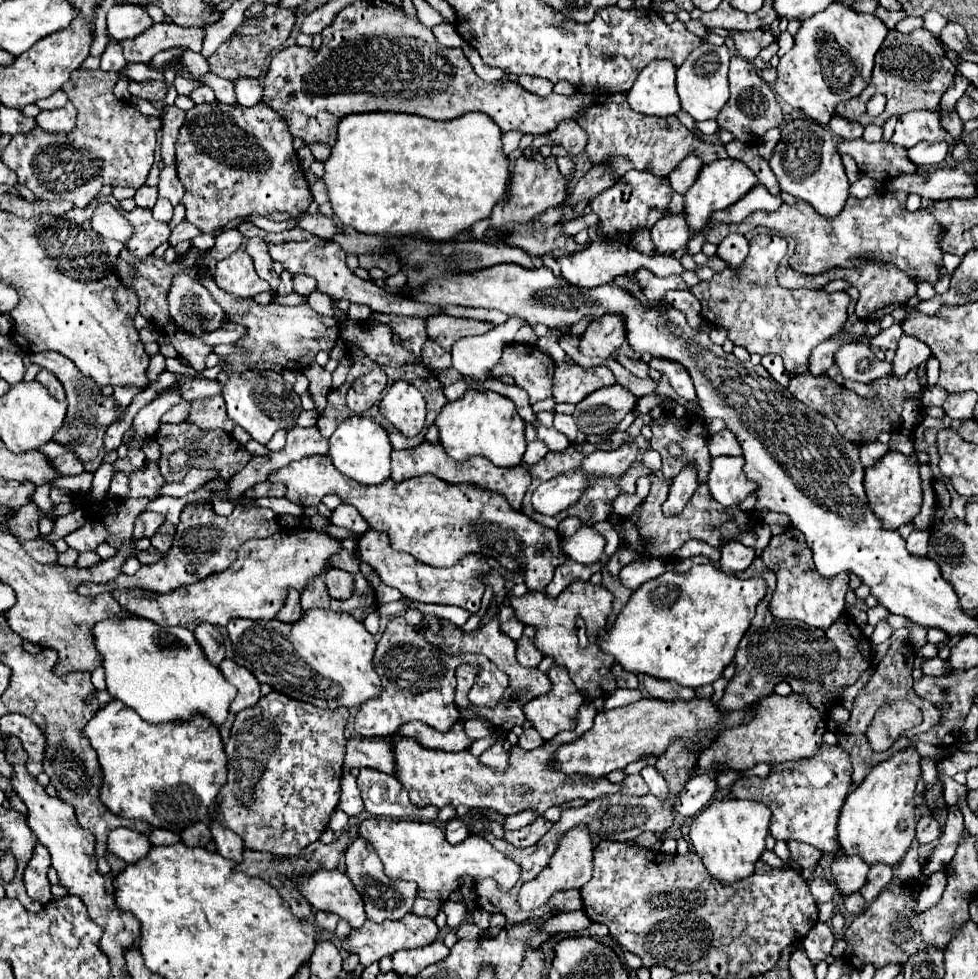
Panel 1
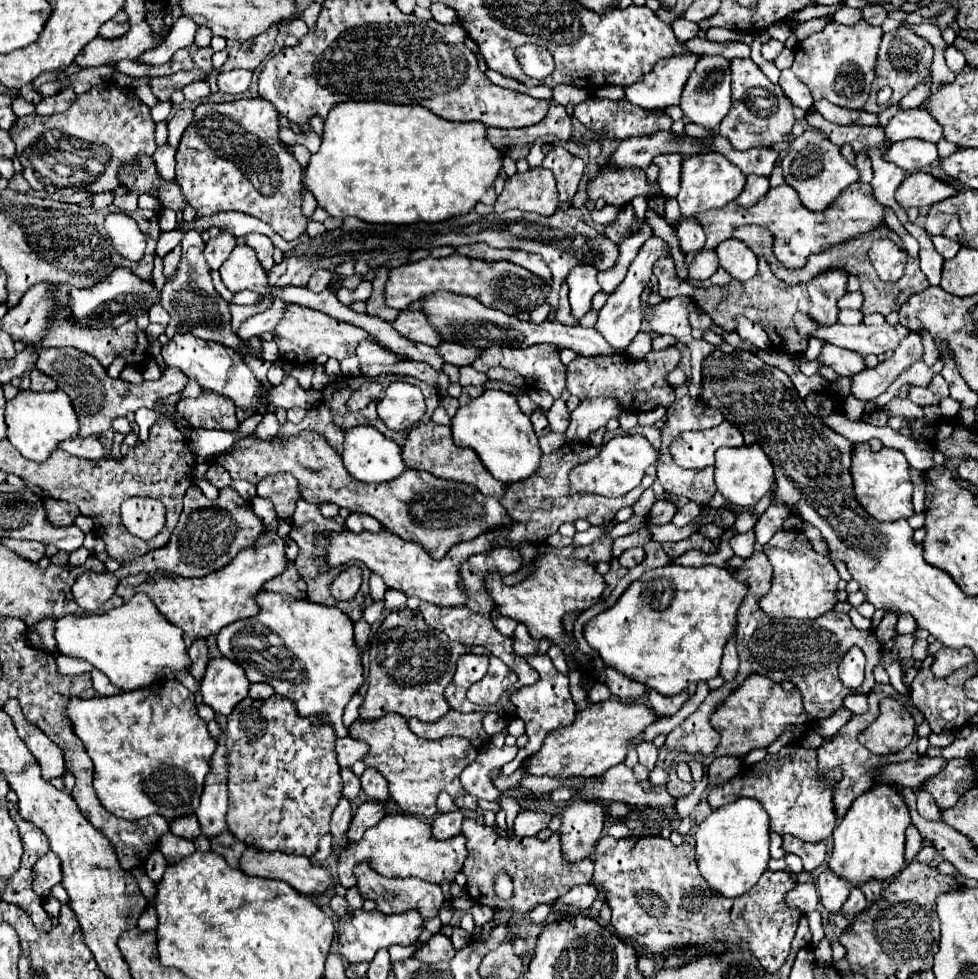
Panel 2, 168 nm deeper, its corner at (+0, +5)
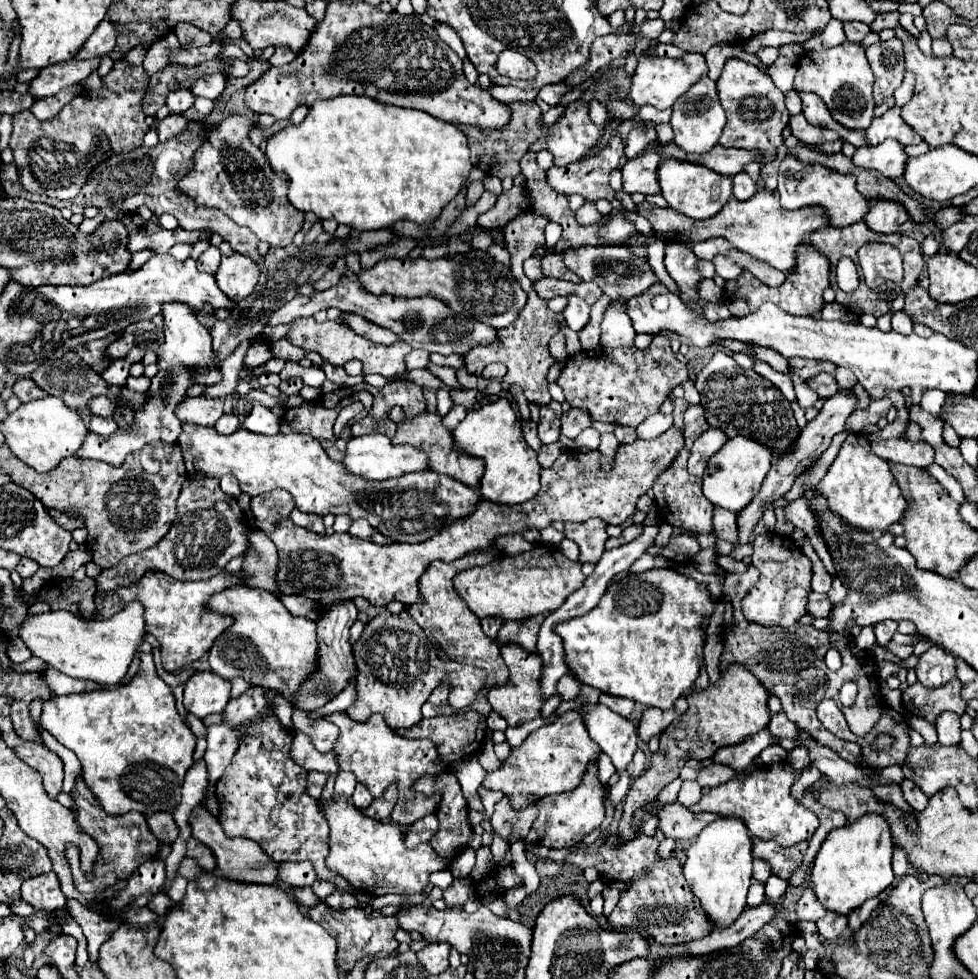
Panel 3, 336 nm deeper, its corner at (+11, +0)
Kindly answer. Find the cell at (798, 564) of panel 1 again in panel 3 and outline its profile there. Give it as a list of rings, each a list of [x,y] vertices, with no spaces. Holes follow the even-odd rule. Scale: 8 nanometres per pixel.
[[[767,533],[767,535],[757,535],[753,541],[753,555],[751,555],[751,563],[759,569],[761,577],[757,581],[757,585],[745,595],[745,599],[741,601],[743,607],[743,615],[757,625],[765,625],[765,627],[791,627],[795,625],[803,615],[805,615],[805,605],[807,605],[807,595],[811,593],[811,561],[803,555],[803,551],[799,549],[799,545],[795,545],[793,539],[783,537],[779,533]]]

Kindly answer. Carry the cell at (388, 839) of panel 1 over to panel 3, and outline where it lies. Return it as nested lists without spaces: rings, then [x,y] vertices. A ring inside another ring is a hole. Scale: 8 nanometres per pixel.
[[[343,797],[319,803],[331,827],[329,855],[325,863],[331,871],[343,875],[357,891],[365,891],[373,897],[387,893],[415,895],[429,885],[429,875],[433,871],[441,871],[449,865],[445,859],[437,857],[437,853],[429,847],[429,843],[421,843],[415,849],[407,849],[405,835],[397,825],[375,821],[363,815],[355,805],[351,805]],[[329,803],[343,803],[343,805],[329,811]]]

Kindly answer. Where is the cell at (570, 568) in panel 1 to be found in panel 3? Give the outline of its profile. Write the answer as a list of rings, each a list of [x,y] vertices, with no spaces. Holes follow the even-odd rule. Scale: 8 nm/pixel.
[[[565,523],[565,537],[581,549],[581,563],[597,563],[605,551],[607,523]]]

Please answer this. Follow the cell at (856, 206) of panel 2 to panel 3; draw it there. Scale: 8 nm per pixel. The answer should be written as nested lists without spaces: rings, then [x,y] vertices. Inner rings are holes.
[[[761,189],[757,191],[749,201],[737,201],[731,197],[727,205],[713,217],[697,221],[691,217],[685,217],[683,213],[671,209],[671,207],[657,207],[651,203],[635,205],[637,213],[649,219],[651,227],[659,233],[665,233],[671,239],[687,241],[687,243],[699,243],[711,237],[723,237],[733,243],[735,249],[745,251],[753,255],[755,259],[769,263],[771,267],[779,271],[789,271],[795,265],[795,247],[813,231],[827,227],[827,217],[823,215],[823,209],[819,207],[801,207],[795,211],[787,211],[779,205],[779,193]]]

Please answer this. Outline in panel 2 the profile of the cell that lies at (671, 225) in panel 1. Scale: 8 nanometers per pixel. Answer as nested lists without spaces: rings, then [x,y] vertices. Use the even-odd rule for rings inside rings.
[[[652,236],[650,240],[646,240],[638,252],[638,256],[634,258],[634,262],[628,268],[628,274],[624,278],[624,282],[612,292],[608,294],[606,304],[602,306],[602,310],[598,312],[598,322],[596,322],[596,330],[604,336],[604,340],[614,346],[614,348],[628,348],[628,344],[632,342],[632,338],[638,334],[640,326],[642,326],[642,314],[640,314],[640,294],[646,288],[646,284],[650,282],[652,276],[652,266],[654,262],[658,262],[660,258],[670,256],[670,246],[660,238],[660,236]]]

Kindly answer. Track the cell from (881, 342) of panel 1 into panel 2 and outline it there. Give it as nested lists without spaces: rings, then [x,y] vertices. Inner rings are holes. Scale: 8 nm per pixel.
[[[796,314],[796,326],[798,326],[800,334],[804,334],[804,336],[816,336],[820,340],[834,344],[834,346],[856,350],[862,356],[868,356],[868,354],[880,356],[888,350],[894,350],[898,346],[898,342],[910,332],[900,324],[896,324],[896,326],[890,326],[890,324],[844,326],[844,324],[836,322],[830,328],[828,326],[818,328],[816,322],[804,314]]]

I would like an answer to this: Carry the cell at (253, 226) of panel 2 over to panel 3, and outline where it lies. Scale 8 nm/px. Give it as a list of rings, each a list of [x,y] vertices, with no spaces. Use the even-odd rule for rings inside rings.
[[[125,213],[123,217],[119,217],[119,221],[129,231],[127,249],[131,253],[141,249],[151,249],[153,253],[167,253],[177,243],[197,243],[199,239],[211,237],[209,231],[185,231],[181,227],[167,231],[153,221],[141,219],[141,215],[137,213]]]

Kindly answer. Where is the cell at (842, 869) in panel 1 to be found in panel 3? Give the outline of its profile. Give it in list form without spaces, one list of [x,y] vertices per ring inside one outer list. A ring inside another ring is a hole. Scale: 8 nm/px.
[[[805,887],[799,903],[795,905],[795,913],[797,913],[797,919],[799,919],[799,921],[813,921],[813,923],[815,923],[815,921],[821,919],[827,911],[825,911],[823,905],[817,901],[813,889]]]

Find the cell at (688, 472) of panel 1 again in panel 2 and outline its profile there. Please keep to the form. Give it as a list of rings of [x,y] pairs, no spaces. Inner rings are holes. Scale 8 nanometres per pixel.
[[[656,500],[656,504],[652,506],[646,522],[650,522],[650,524],[666,524],[666,522],[672,520],[676,510],[678,508],[676,508],[676,504],[672,500]]]

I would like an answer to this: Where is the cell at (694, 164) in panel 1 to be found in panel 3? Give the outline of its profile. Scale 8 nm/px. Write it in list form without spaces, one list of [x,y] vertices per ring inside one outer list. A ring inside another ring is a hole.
[[[657,141],[649,143],[645,151],[637,159],[631,159],[623,165],[623,191],[627,193],[643,193],[643,195],[653,195],[659,193],[659,183],[657,183],[657,167],[661,161],[659,151],[655,151]]]

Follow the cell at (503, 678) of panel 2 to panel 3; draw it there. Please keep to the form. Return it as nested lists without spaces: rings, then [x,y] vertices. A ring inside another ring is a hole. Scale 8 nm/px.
[[[383,611],[381,615],[371,619],[365,625],[361,637],[355,641],[353,653],[355,653],[355,661],[357,661],[357,681],[355,681],[357,699],[347,709],[347,715],[357,723],[363,723],[373,713],[379,713],[379,715],[383,715],[385,723],[391,729],[401,729],[401,727],[407,729],[421,721],[423,703],[429,699],[431,691],[443,679],[451,685],[448,701],[455,710],[471,706],[479,689],[485,685],[483,669],[439,659],[437,647],[427,639],[427,635],[423,635],[423,629],[417,627],[417,623],[409,617],[409,613],[393,615],[389,611]],[[413,653],[417,657],[419,667],[415,667],[417,675],[413,675],[409,679],[407,659],[411,659]],[[447,671],[451,671],[451,677],[447,675]]]

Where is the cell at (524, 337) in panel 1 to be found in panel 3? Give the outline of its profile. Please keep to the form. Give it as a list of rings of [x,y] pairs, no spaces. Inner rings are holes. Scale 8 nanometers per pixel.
[[[341,277],[341,281],[327,291],[313,291],[313,295],[309,295],[309,297],[297,295],[295,299],[291,299],[287,305],[283,305],[281,309],[277,309],[271,315],[269,325],[291,323],[297,317],[311,317],[317,311],[327,311],[329,307],[337,307],[343,313],[361,315],[361,317],[365,317],[367,321],[371,321],[379,327],[391,329],[413,349],[425,349],[429,353],[439,353],[439,355],[459,353],[459,355],[465,355],[467,351],[471,351],[471,347],[495,341],[495,329],[493,327],[477,323],[469,317],[463,317],[463,315],[451,311],[443,301],[439,301],[435,297],[403,299],[403,297],[393,297],[393,295],[373,295],[373,293],[365,291],[357,281],[351,281],[349,277]]]

